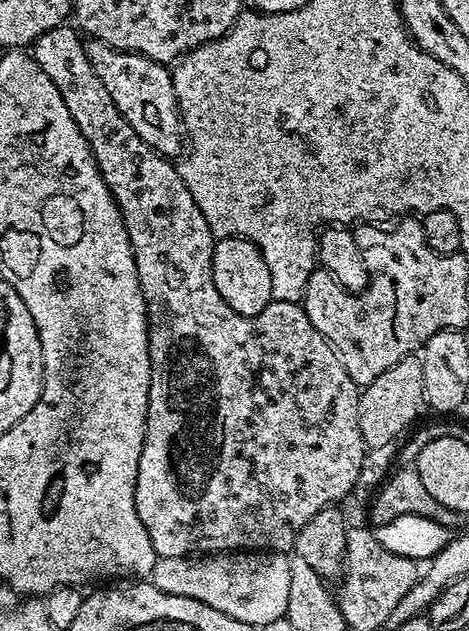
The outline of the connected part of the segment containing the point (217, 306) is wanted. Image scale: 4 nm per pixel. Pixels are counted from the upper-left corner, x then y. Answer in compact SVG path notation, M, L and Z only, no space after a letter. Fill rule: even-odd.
M62 26L45 32L31 45L32 59L36 67L59 90L79 134L83 136L97 170L101 175L109 193L121 211L121 217L127 230L127 238L131 244L137 276L141 279L141 293L145 299L145 315L149 322L149 409L145 419L145 441L139 458L137 485L135 486L135 506L143 526L147 530L147 538L151 538L151 546L160 558L175 558L184 561L198 554L285 554L293 547L293 540L319 514L319 510L340 505L341 499L357 484L357 475L363 472L363 461L367 455L365 443L361 440L361 431L357 425L358 385L349 379L349 375L339 366L335 354L328 342L311 326L300 303L287 300L270 302L257 316L241 316L232 312L221 301L219 290L213 283L213 245L215 237L207 226L207 220L199 210L195 198L182 182L176 167L169 166L170 161L160 158L146 146L131 130L131 126L121 117L115 102L99 82L93 65L89 63L86 49L81 48L78 33L72 27Z

